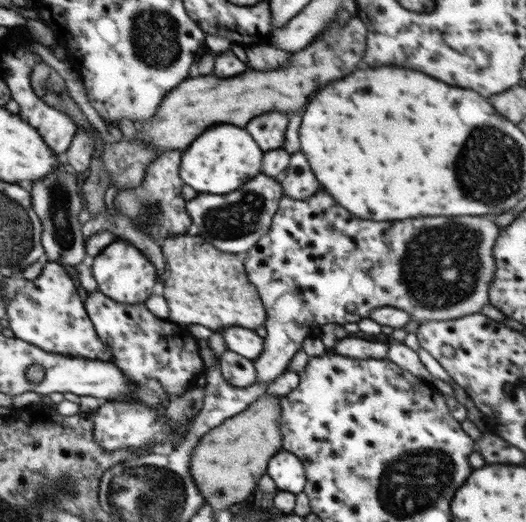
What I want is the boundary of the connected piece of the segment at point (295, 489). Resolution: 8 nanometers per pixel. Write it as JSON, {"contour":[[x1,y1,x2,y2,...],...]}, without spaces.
{"contour":[[280,450,268,463,266,469,280,491,290,491,297,495,304,490,307,478,302,462,292,452]]}

